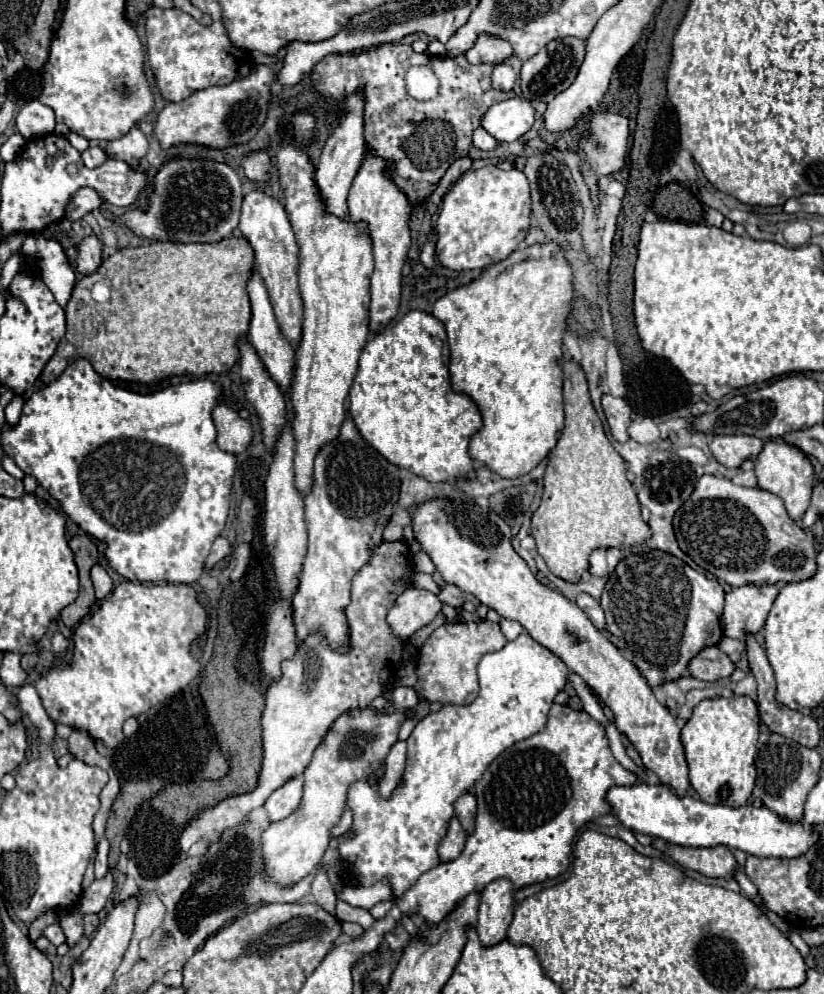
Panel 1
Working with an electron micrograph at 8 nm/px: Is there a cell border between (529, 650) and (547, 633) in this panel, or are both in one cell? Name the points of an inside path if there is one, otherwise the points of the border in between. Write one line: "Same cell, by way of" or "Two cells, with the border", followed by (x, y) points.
Two cells, with the border (524, 632), (529, 633), (537, 643), (547, 647), (549, 651), (552, 651), (559, 659), (562, 659), (563, 663), (570, 669), (570, 672)

